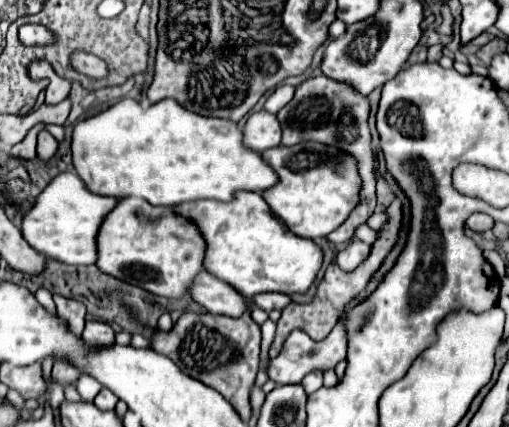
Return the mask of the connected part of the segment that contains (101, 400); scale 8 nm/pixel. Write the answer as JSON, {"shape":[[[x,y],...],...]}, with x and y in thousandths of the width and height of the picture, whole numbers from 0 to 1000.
{"shape":[[[208,909],[185,932],[185,946],[189,946],[196,960],[224,960],[224,956],[228,956],[228,941],[232,941],[232,932],[228,932],[216,913],[208,913]]]}

